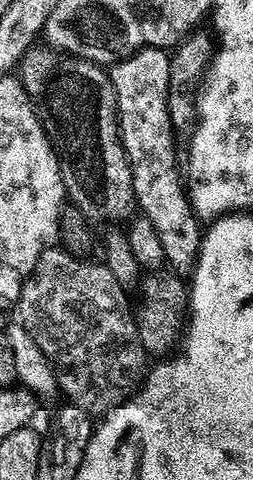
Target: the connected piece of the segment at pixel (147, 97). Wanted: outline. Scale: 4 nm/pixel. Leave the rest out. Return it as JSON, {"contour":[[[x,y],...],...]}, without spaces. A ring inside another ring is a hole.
{"contour":[[[145,47],[124,61],[113,64],[108,74],[116,89],[118,131],[122,135],[122,144],[132,169],[134,202],[137,210],[148,221],[152,221],[152,229],[156,229],[156,237],[160,237],[160,245],[164,245],[164,257],[169,270],[179,277],[193,276],[202,249],[204,227],[190,203],[183,168],[182,171],[178,168],[178,147],[174,144],[176,128],[173,120],[170,119],[169,109],[170,55],[160,47]]]}

